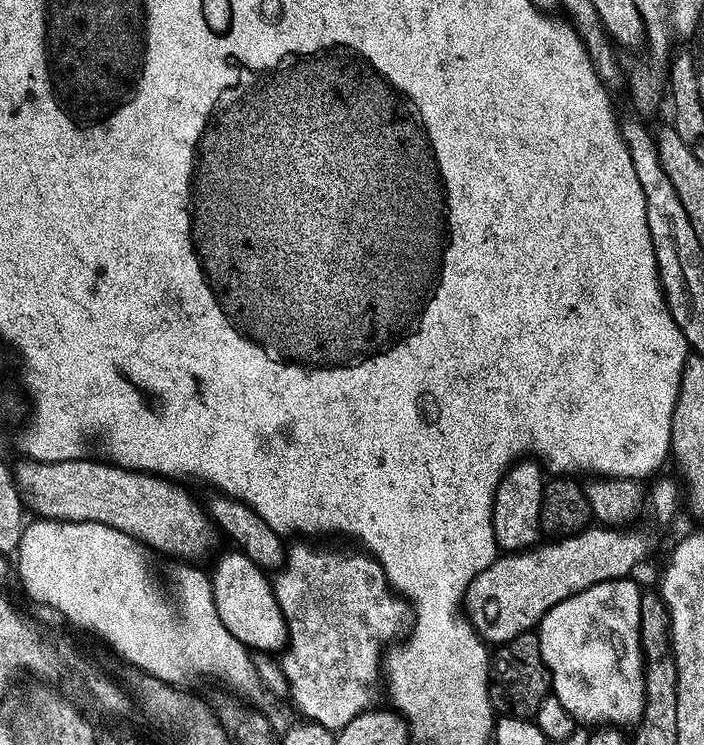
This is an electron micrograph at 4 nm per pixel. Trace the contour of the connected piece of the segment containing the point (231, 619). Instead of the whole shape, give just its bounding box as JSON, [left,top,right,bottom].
[210,551,288,653]

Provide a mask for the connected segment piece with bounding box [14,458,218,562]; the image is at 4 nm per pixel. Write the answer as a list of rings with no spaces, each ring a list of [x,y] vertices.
[[[24,458],[20,465],[15,465],[15,482],[27,507],[32,507],[35,515],[45,520],[89,520],[105,524],[133,540],[139,540],[149,549],[185,556],[188,562],[199,561],[196,560],[199,556],[206,555],[215,546],[218,537],[216,524],[205,505],[201,501],[199,504],[180,485],[183,483],[100,460],[77,458],[43,464],[40,460]]]

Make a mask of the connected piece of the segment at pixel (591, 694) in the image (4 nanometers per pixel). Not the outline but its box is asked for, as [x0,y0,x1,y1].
[538,578,644,726]

